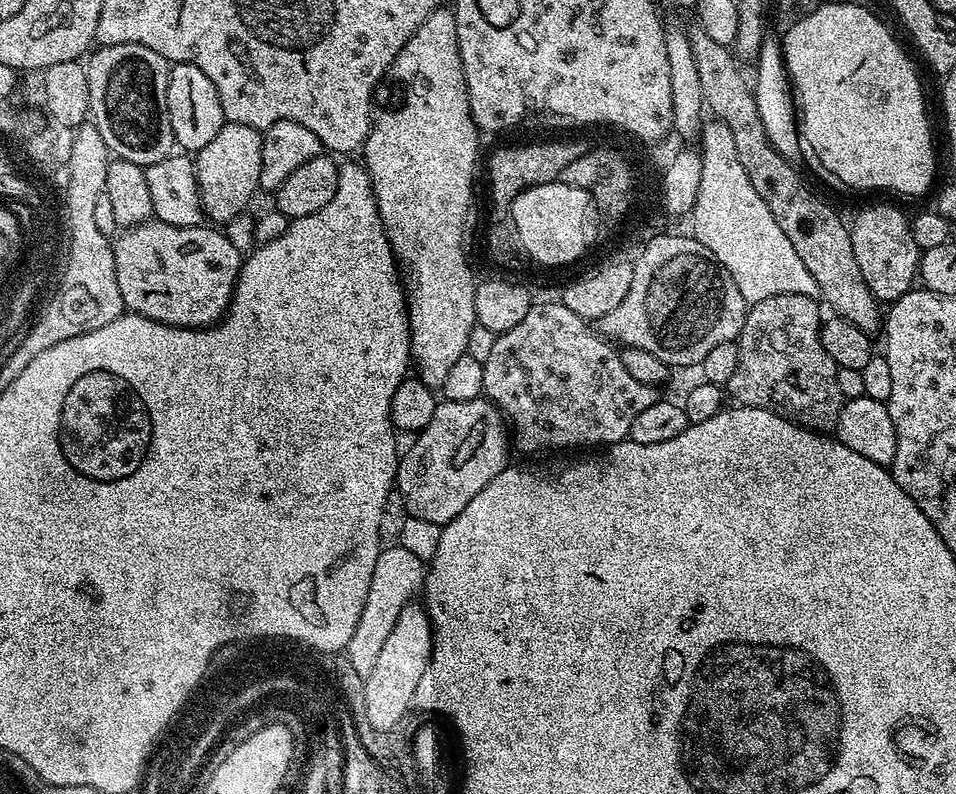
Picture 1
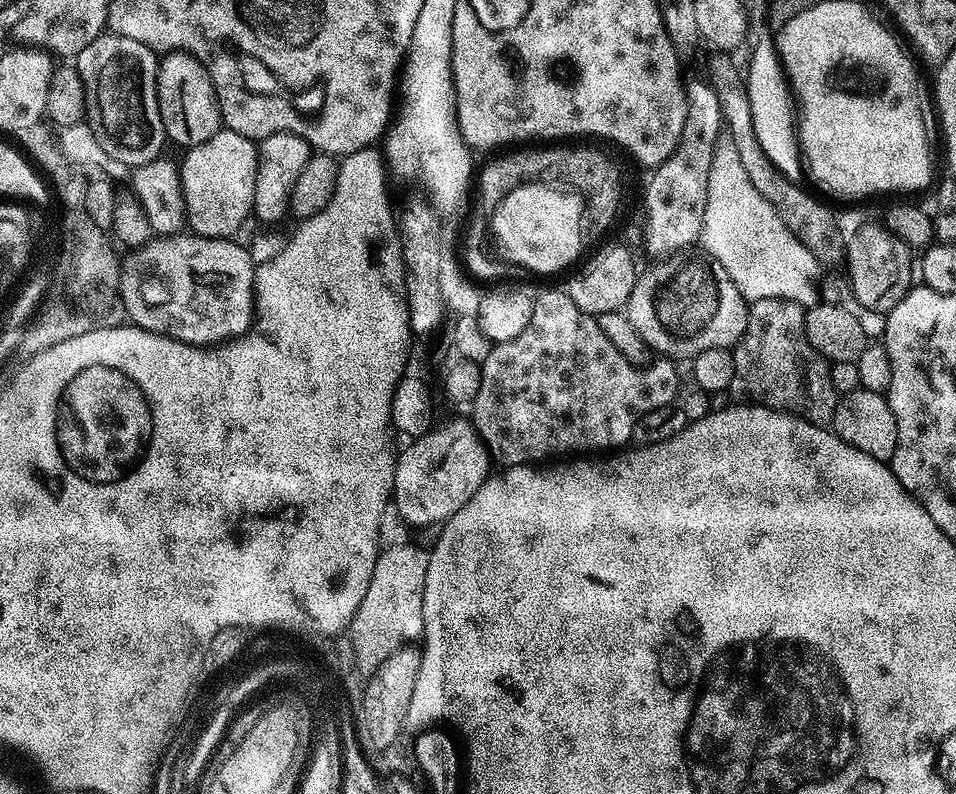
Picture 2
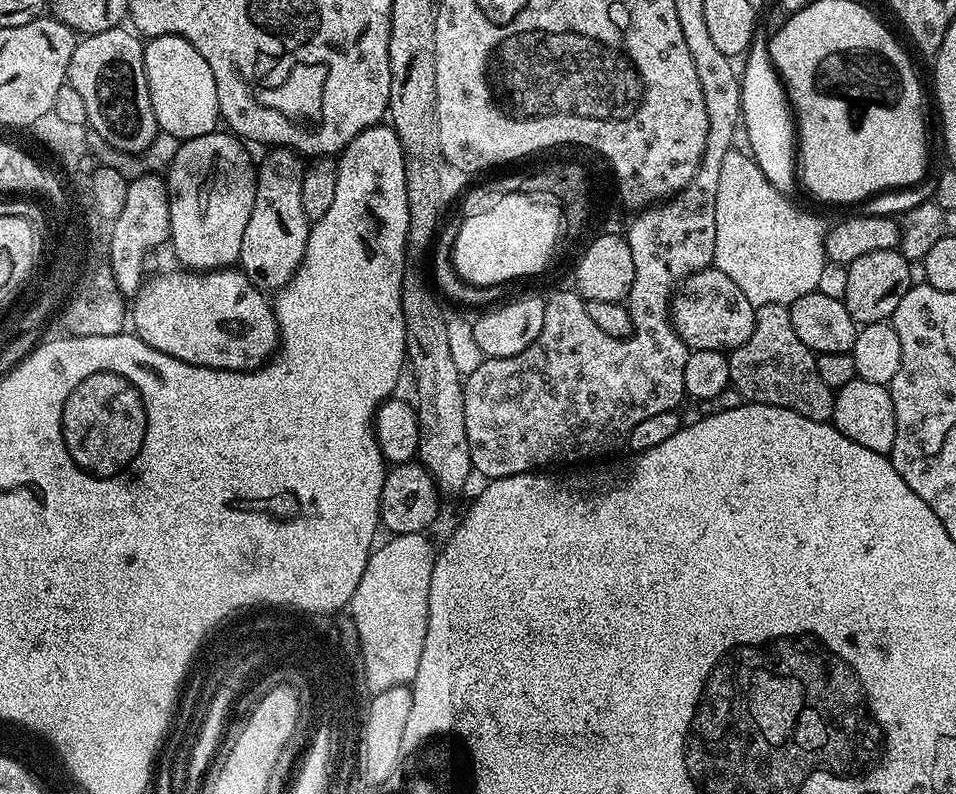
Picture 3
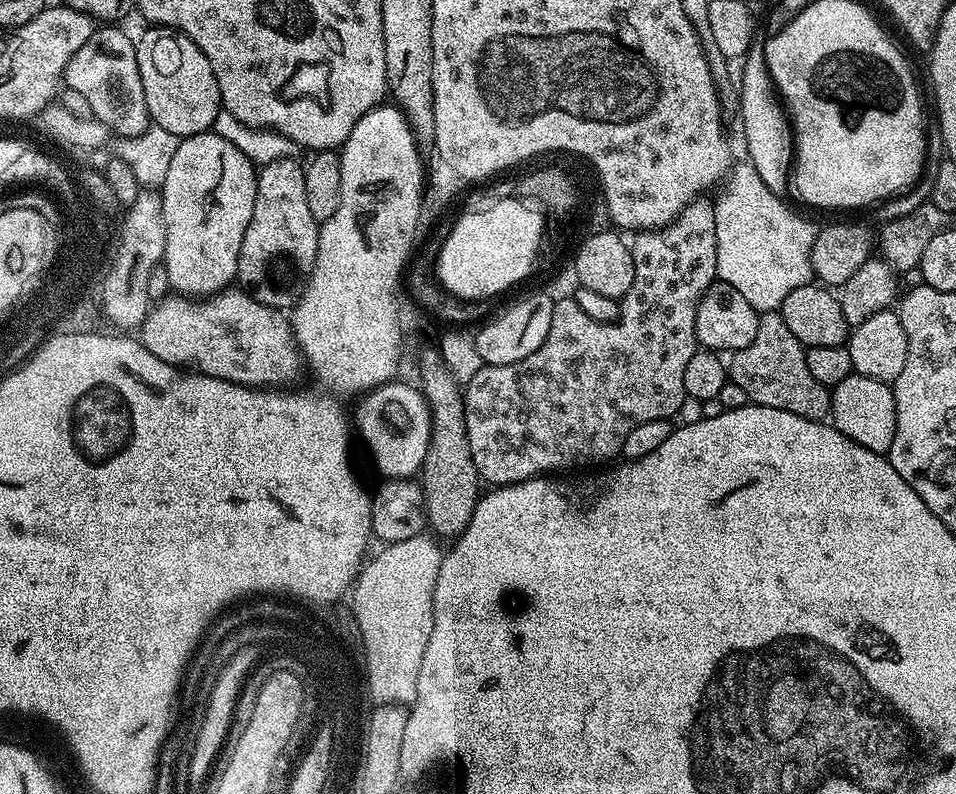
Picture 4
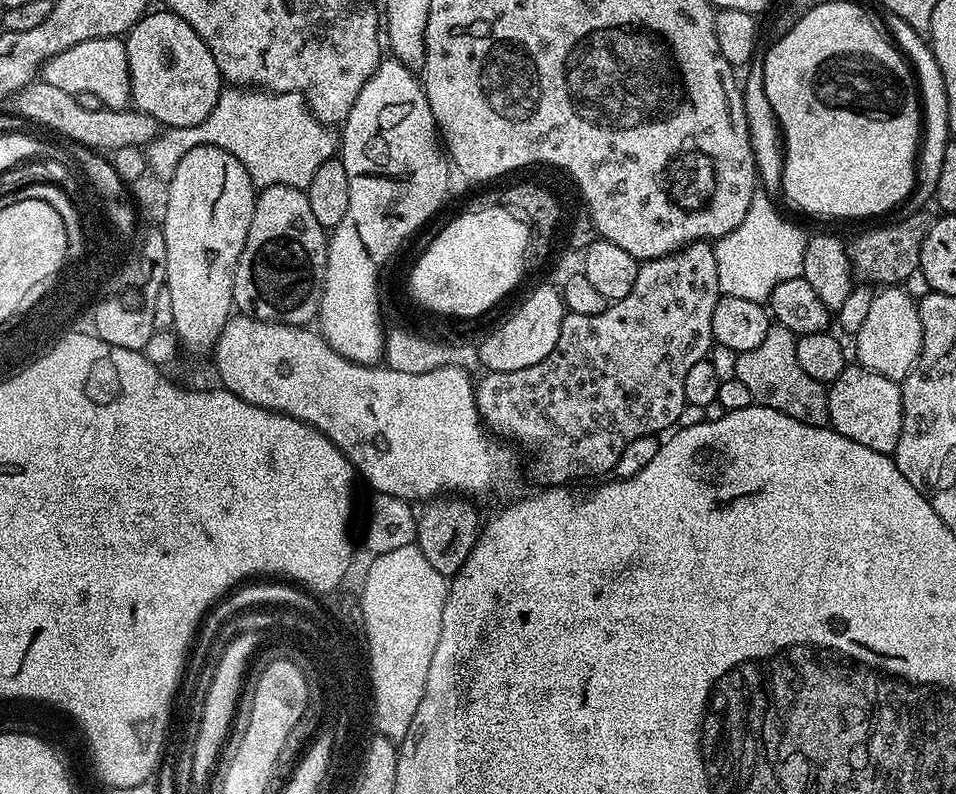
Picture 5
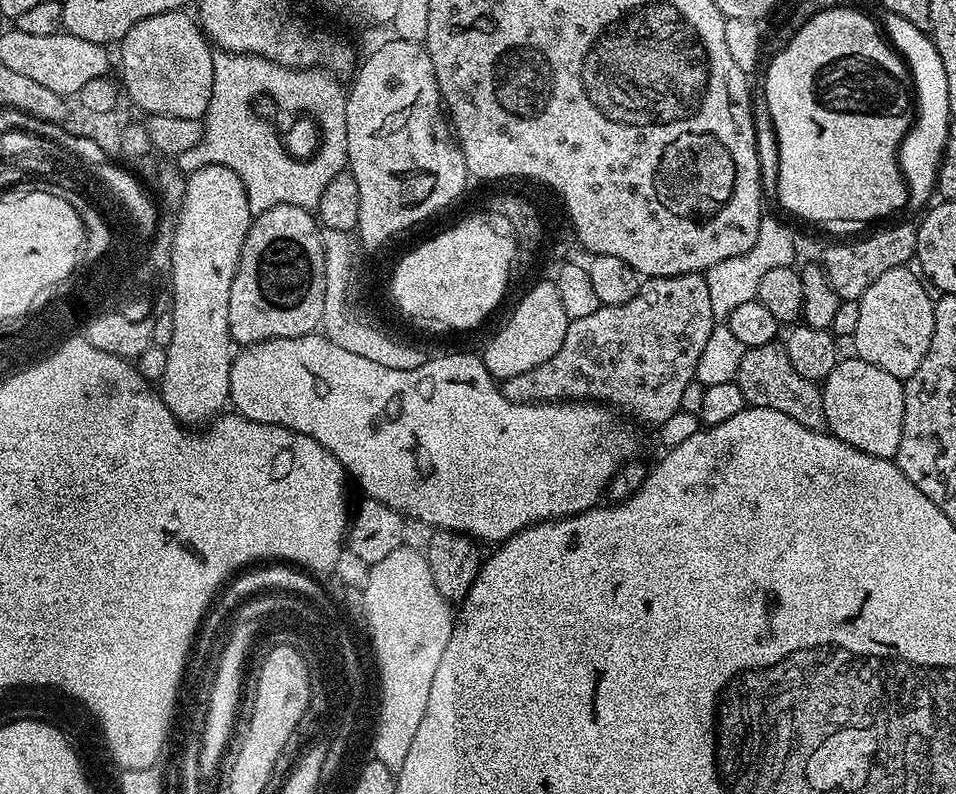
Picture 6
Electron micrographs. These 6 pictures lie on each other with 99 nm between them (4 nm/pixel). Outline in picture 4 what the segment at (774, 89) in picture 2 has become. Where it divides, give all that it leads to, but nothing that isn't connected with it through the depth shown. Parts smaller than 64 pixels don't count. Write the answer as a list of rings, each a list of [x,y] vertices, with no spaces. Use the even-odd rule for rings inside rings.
[[[757,38],[752,41],[744,64],[744,89],[740,92],[740,108],[744,111],[744,140],[748,143],[747,159],[757,168],[762,181],[779,194],[784,190],[784,172],[786,172],[786,158],[788,158],[788,134],[782,124],[782,118],[774,106],[766,70],[762,66],[762,41]]]

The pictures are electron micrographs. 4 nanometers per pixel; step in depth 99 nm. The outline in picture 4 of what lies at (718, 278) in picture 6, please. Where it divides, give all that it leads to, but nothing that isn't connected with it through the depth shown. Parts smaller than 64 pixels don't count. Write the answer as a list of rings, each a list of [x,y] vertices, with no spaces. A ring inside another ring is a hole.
[[[743,162],[744,164],[737,163],[730,172],[729,178],[725,183],[726,190],[723,192],[722,196],[719,200],[715,201],[715,240],[716,240],[716,271],[717,277],[721,283],[725,283],[731,285],[733,288],[738,290],[740,294],[754,308],[760,312],[773,312],[777,311],[782,302],[785,300],[786,296],[790,294],[791,290],[796,290],[802,285],[809,284],[813,281],[813,274],[812,274],[812,250],[814,244],[814,238],[817,237],[819,232],[819,227],[817,225],[813,225],[808,219],[802,217],[799,211],[793,210],[789,207],[788,204],[783,203],[780,198],[776,194],[773,193],[772,190],[764,181],[762,181],[761,175],[758,174],[757,168],[754,167],[750,162]]]

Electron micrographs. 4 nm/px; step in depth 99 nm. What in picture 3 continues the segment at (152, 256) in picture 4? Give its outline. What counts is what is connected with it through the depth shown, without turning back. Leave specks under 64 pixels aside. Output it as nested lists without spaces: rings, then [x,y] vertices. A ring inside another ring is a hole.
[[[141,174],[131,177],[126,190],[122,214],[111,221],[112,236],[108,239],[108,257],[115,261],[117,290],[126,298],[135,297],[145,279],[144,259],[151,248],[167,245],[170,240],[170,202],[165,177],[160,174]]]

